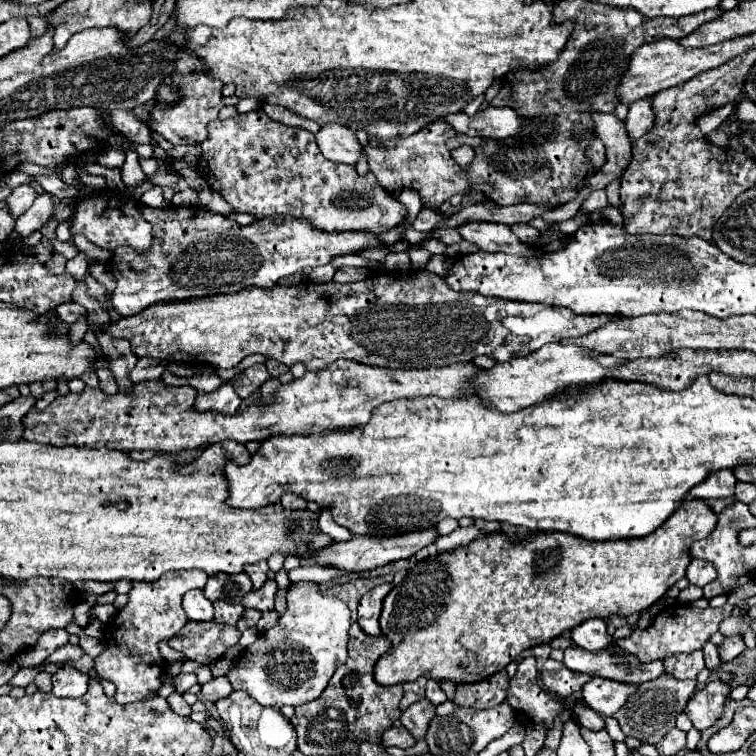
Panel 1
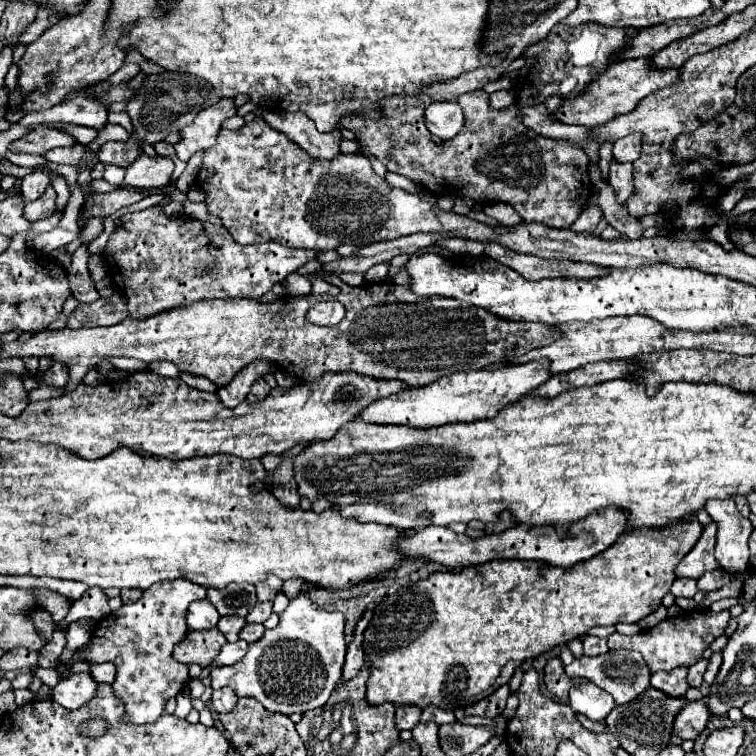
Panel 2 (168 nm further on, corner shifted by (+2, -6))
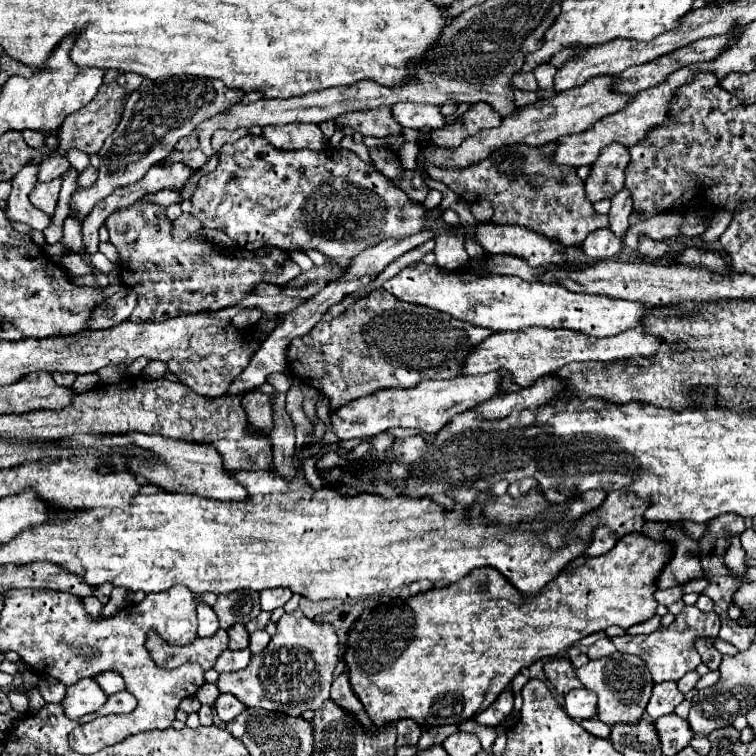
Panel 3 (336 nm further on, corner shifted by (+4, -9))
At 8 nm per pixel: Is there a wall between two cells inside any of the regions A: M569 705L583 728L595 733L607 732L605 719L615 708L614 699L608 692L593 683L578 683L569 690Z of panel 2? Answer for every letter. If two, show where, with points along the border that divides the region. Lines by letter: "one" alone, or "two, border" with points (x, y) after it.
A: two, border (576, 714), (581, 713), (590, 719), (604, 721)

